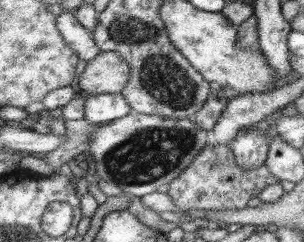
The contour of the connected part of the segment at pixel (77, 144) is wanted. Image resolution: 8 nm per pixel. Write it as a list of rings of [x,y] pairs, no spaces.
[[[86,118],[77,120],[65,120],[67,132],[65,140],[50,153],[46,153],[44,161],[50,165],[50,169],[60,169],[72,158],[78,158],[80,153],[89,149],[89,137],[91,131],[97,126],[91,124]]]

